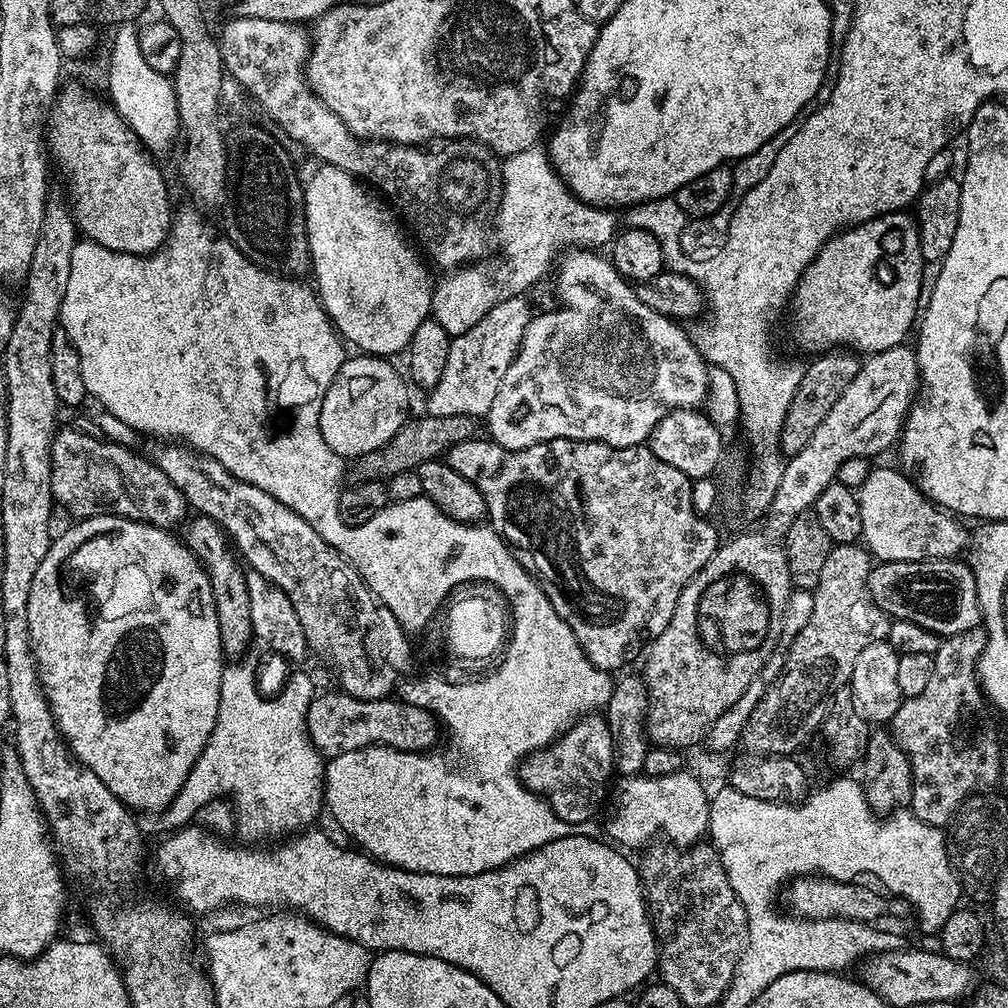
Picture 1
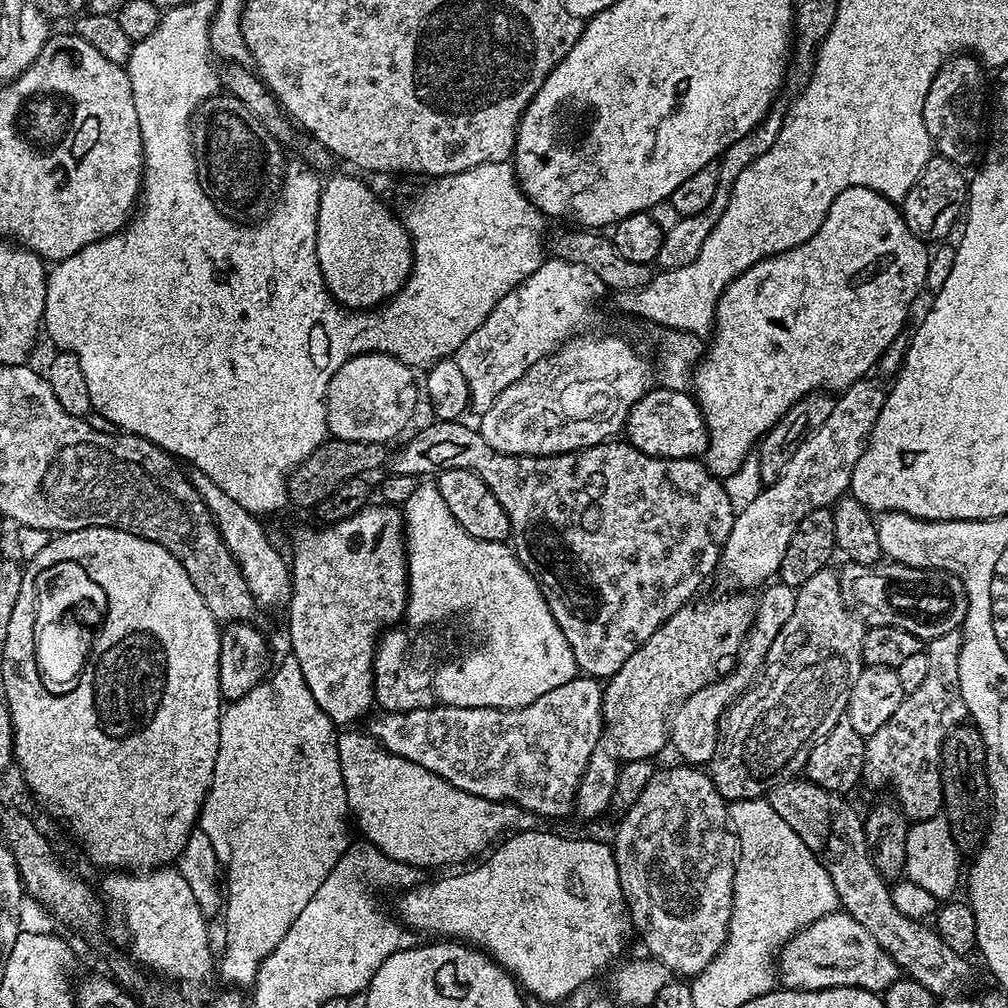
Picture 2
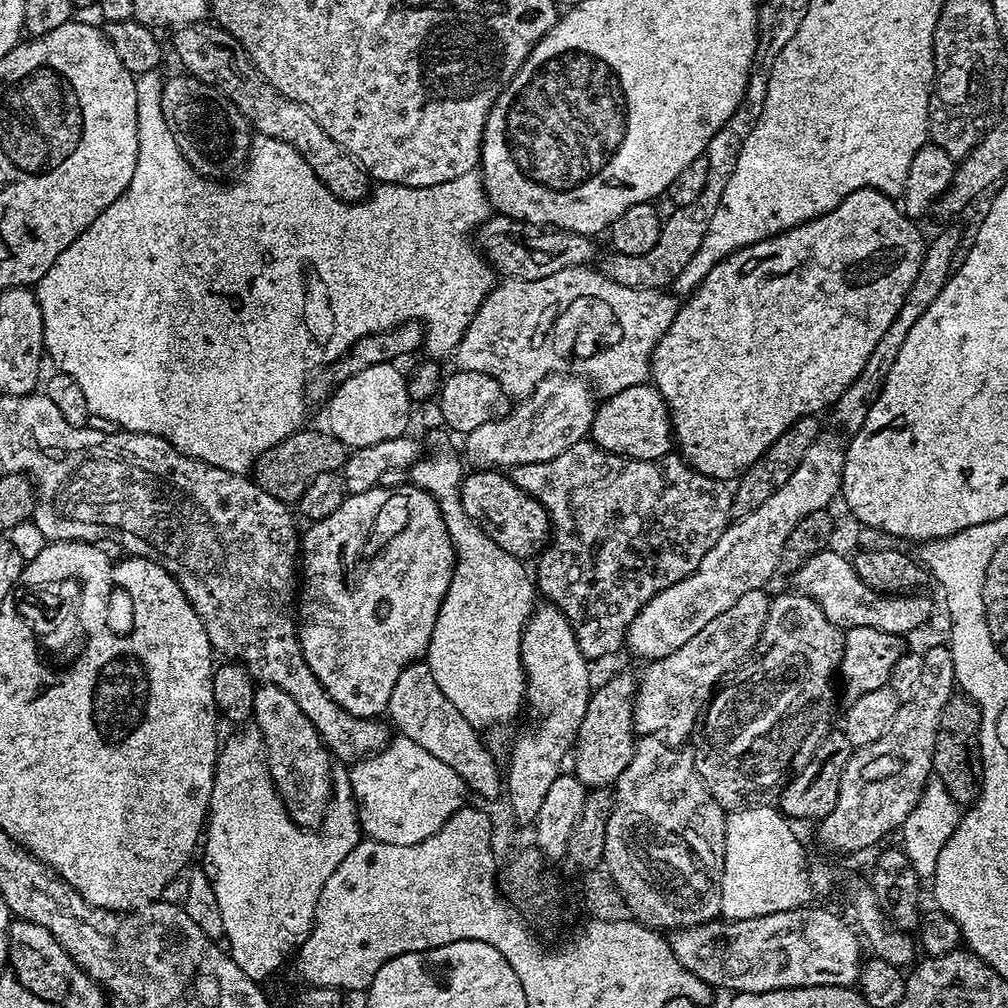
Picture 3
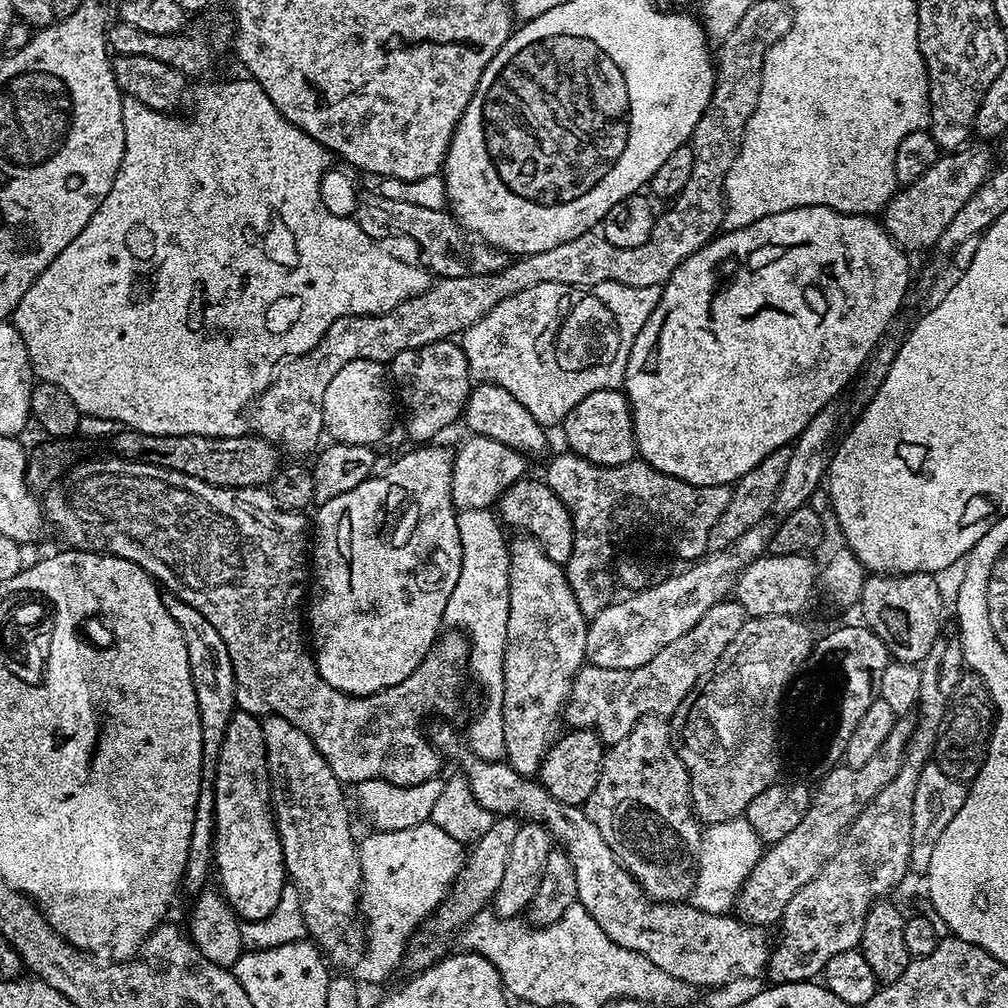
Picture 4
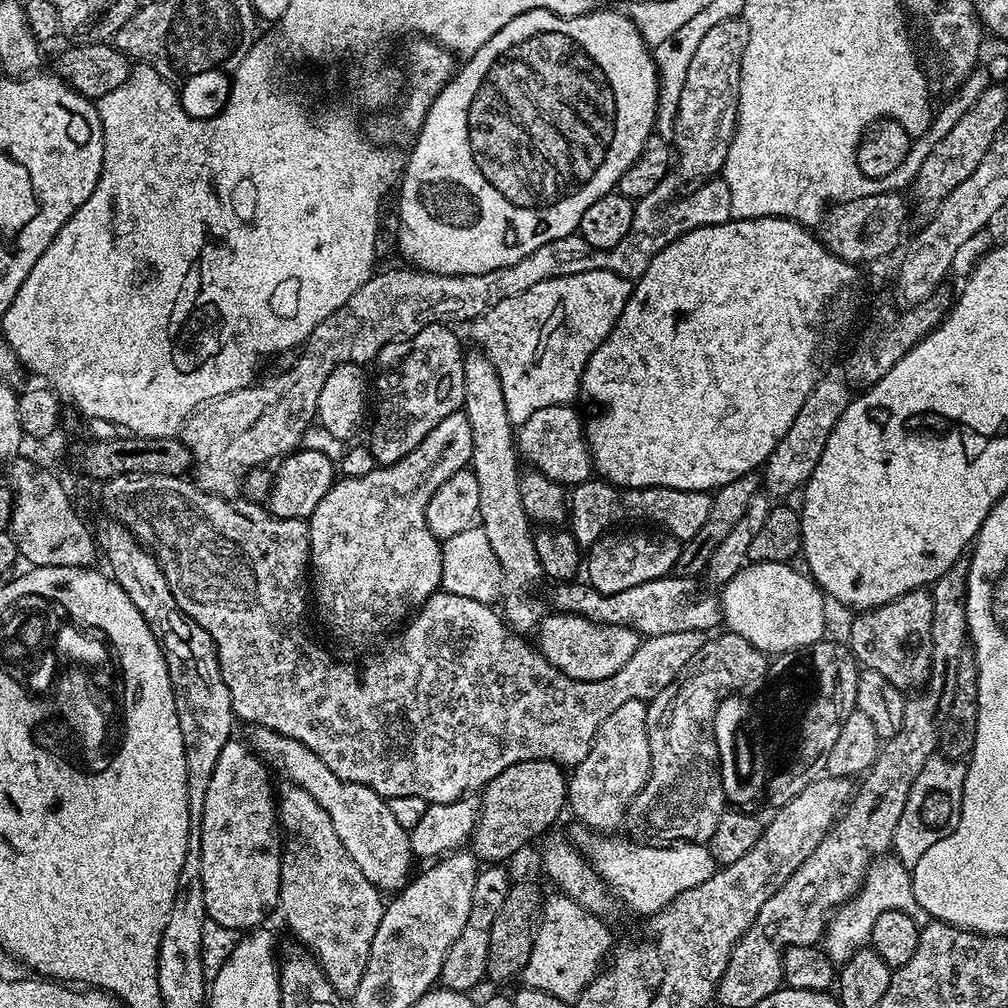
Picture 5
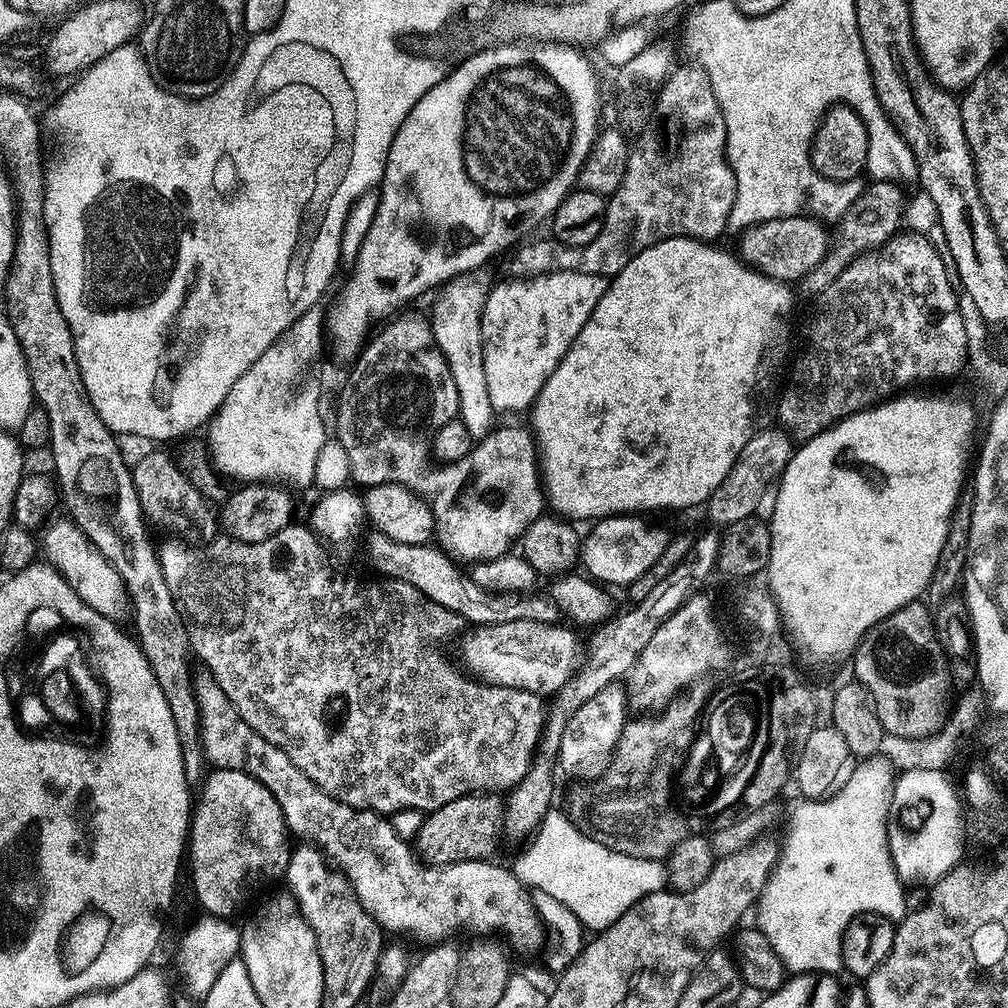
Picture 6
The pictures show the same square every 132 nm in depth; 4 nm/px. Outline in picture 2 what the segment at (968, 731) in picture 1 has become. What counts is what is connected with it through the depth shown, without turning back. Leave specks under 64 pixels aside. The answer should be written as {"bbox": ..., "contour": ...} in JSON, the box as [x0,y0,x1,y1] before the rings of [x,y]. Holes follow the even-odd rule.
{"bbox":[863,628,968,822],"contour":[[[960,628],[950,630],[950,634],[938,634],[938,638],[927,641],[926,651],[930,662],[922,686],[918,686],[918,690],[907,693],[898,706],[898,710],[894,710],[890,722],[886,722],[886,726],[880,727],[879,730],[874,730],[874,734],[866,740],[863,783],[865,785],[868,783],[872,788],[884,788],[889,784],[893,794],[896,795],[893,796],[895,803],[900,805],[900,809],[912,822],[939,816],[944,806],[942,778],[940,777],[942,746],[948,735],[958,725],[965,723],[968,716],[968,707],[966,702],[962,702],[962,690],[958,682],[958,658],[962,654],[963,641],[964,634]]]}

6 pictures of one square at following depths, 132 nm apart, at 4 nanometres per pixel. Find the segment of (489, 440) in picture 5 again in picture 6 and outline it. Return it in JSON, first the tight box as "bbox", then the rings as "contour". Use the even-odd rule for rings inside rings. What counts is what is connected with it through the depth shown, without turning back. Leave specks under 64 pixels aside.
{"bbox":[430,282,494,442],"contour":[[[464,282],[449,283],[439,293],[440,301],[433,306],[430,320],[435,325],[436,346],[444,355],[448,372],[456,387],[459,423],[464,425],[469,437],[477,442],[494,428],[494,413],[484,390],[484,355],[480,345],[480,311],[484,308],[486,292],[485,289],[471,288],[468,284],[460,283]]]}

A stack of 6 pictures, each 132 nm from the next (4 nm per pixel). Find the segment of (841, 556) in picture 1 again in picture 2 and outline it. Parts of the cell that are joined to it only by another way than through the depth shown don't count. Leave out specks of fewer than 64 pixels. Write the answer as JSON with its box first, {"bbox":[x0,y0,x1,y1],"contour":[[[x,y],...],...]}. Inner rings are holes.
{"bbox":[710,567,866,802],"contour":[[[831,567],[823,568],[818,574],[814,574],[814,578],[809,578],[807,582],[802,582],[802,586],[796,589],[796,601],[794,602],[794,614],[790,614],[790,622],[786,622],[786,626],[782,626],[782,630],[778,634],[778,638],[774,638],[774,646],[770,646],[770,650],[766,654],[766,662],[764,667],[760,669],[760,675],[756,677],[754,683],[747,688],[738,699],[724,713],[723,720],[720,721],[720,736],[716,739],[716,749],[710,761],[710,775],[714,786],[725,801],[735,802],[738,800],[759,800],[765,794],[772,791],[774,786],[778,786],[782,782],[799,777],[805,771],[808,763],[808,755],[810,750],[814,750],[814,746],[822,738],[826,738],[826,734],[830,734],[830,730],[834,730],[834,726],[839,720],[845,719],[848,711],[848,699],[850,698],[850,690],[854,690],[854,682],[858,682],[858,674],[866,667],[864,658],[864,641],[866,639],[866,625],[864,621],[858,619],[844,604],[843,598],[840,596],[840,578]]]}

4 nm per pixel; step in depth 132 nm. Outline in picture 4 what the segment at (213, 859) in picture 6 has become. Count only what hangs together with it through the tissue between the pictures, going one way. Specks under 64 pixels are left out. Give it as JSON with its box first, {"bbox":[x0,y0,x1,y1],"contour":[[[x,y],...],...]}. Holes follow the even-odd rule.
{"bbox":[214,711,286,921],"contour":[[[235,711],[230,718],[230,726],[226,726],[226,738],[222,738],[220,752],[216,756],[216,797],[214,806],[216,807],[216,834],[214,837],[214,872],[220,875],[219,891],[228,902],[228,907],[236,913],[241,921],[261,920],[270,915],[276,909],[282,894],[286,890],[286,873],[284,871],[284,855],[280,845],[280,836],[276,833],[276,817],[272,807],[272,783],[268,777],[268,759],[266,758],[266,738],[264,737],[264,725],[261,717],[252,716],[249,712]]]}

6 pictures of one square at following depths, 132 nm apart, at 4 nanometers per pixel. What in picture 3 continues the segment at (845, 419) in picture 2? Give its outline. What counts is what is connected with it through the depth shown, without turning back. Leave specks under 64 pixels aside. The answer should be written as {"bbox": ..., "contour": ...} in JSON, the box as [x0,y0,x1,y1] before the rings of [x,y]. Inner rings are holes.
{"bbox":[624,433,845,662],"contour":[[[821,433],[819,440],[806,450],[806,458],[790,474],[786,486],[774,490],[770,499],[762,502],[754,514],[746,514],[746,518],[729,523],[727,530],[710,546],[706,558],[682,582],[674,582],[666,590],[656,592],[642,610],[630,622],[628,633],[624,635],[627,651],[641,656],[644,662],[658,658],[666,658],[666,654],[674,654],[678,646],[690,642],[702,626],[707,626],[713,618],[718,618],[722,610],[730,610],[742,594],[750,594],[750,590],[764,588],[767,580],[777,575],[778,558],[782,558],[782,545],[790,538],[790,530],[806,518],[806,514],[823,512],[829,507],[832,499],[841,495],[840,483],[844,469],[845,445],[840,444],[836,436]]]}

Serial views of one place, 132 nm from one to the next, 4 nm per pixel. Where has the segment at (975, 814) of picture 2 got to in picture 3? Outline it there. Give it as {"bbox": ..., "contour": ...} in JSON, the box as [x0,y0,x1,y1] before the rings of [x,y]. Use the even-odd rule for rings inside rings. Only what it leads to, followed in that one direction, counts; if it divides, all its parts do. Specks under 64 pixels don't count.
{"bbox":[932,694,984,806],"contour":[[[954,694],[942,710],[938,734],[934,742],[932,771],[935,779],[950,790],[950,801],[961,806],[971,806],[980,797],[984,767],[980,761],[980,708],[971,698]]]}

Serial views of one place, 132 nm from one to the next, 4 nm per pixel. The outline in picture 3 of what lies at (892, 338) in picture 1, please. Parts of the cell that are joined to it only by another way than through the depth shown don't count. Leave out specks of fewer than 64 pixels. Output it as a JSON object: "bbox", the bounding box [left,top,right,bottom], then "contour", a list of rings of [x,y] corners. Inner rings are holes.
{"bbox":[650,188,926,482],"contour":[[[873,188],[854,190],[834,210],[825,216],[816,216],[812,220],[805,220],[803,224],[792,229],[786,229],[782,234],[766,238],[762,242],[754,242],[742,250],[732,252],[677,307],[674,322],[670,322],[670,330],[662,336],[652,355],[652,371],[650,380],[654,387],[662,394],[668,412],[672,416],[672,435],[679,455],[687,460],[694,470],[706,474],[715,480],[725,482],[735,481],[743,476],[744,471],[786,430],[798,422],[798,418],[816,416],[820,411],[831,409],[838,397],[862,373],[862,368],[870,359],[874,346],[882,339],[889,329],[891,322],[897,318],[906,296],[914,285],[914,278],[918,276],[919,267],[922,266],[926,247],[926,240],[920,237],[920,232],[915,228],[913,217],[904,213],[903,207],[893,197],[882,194]]]}

